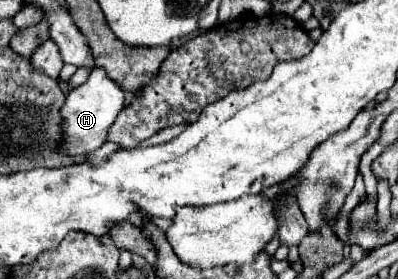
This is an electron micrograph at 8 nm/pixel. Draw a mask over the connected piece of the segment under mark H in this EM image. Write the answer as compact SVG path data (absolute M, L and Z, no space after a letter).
M94 66L90 72L88 80L74 88L66 96L66 104L62 106L62 134L64 134L64 144L62 152L64 154L90 154L98 150L108 134L110 124L116 120L118 112L124 108L124 90L112 82L104 70Z

